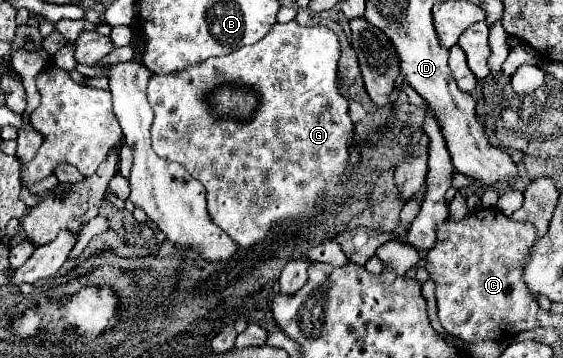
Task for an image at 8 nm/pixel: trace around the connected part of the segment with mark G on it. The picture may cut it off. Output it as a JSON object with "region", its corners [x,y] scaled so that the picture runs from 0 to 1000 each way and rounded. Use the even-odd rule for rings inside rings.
{"region":[[[524,56],[510,61],[510,67],[488,67],[456,123],[449,128],[432,128],[403,156],[393,162],[371,162],[361,179],[339,184],[329,201],[311,201],[311,207],[297,207],[297,212],[279,212],[272,207],[265,218],[265,240],[261,240],[261,279],[275,313],[275,335],[268,352],[268,408],[272,419],[279,419],[279,430],[286,441],[318,453],[321,464],[329,464],[336,475],[339,492],[346,492],[364,525],[368,525],[368,587],[375,615],[400,642],[425,687],[446,687],[460,670],[471,670],[485,637],[488,620],[499,620],[506,609],[520,609],[520,615],[535,615],[545,598],[556,598],[560,587],[567,587],[577,564],[595,570],[595,553],[620,553],[623,531],[620,520],[606,514],[606,497],[616,486],[616,441],[620,441],[620,380],[627,380],[627,341],[620,330],[620,285],[613,268],[602,263],[602,229],[599,229],[599,168],[602,168],[602,112],[595,101],[591,84],[584,84],[581,73],[531,73]],[[403,229],[421,229],[428,240],[439,246],[453,246],[456,268],[460,268],[460,296],[449,313],[446,335],[439,341],[425,341],[414,330],[385,330],[371,296],[371,263]]]}

